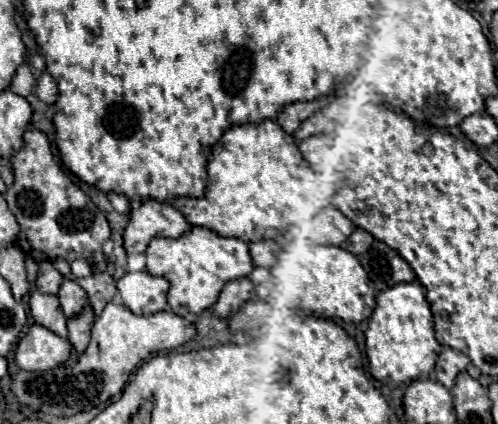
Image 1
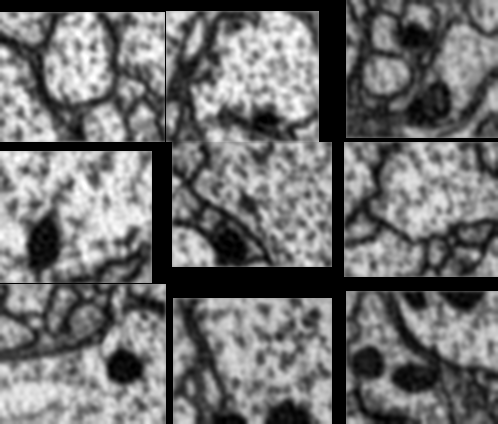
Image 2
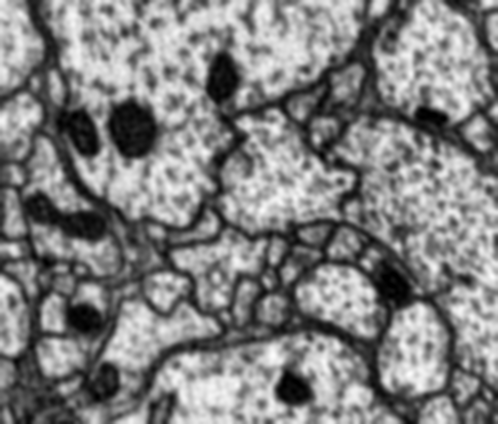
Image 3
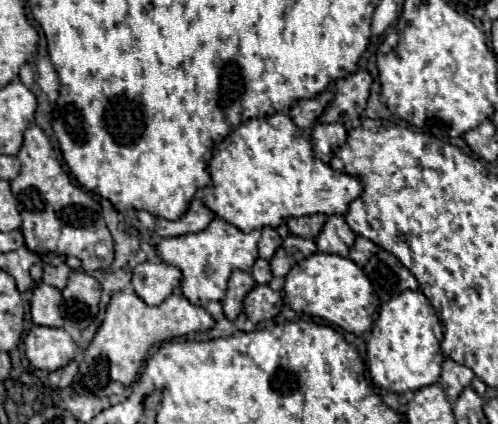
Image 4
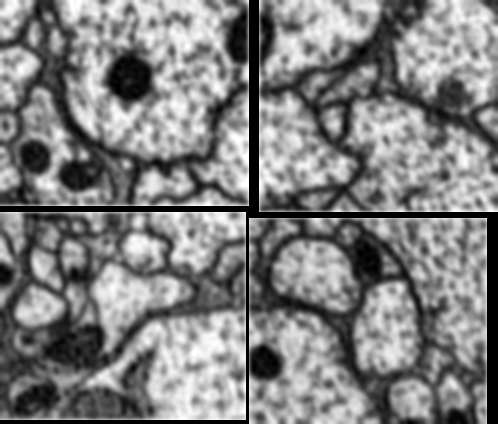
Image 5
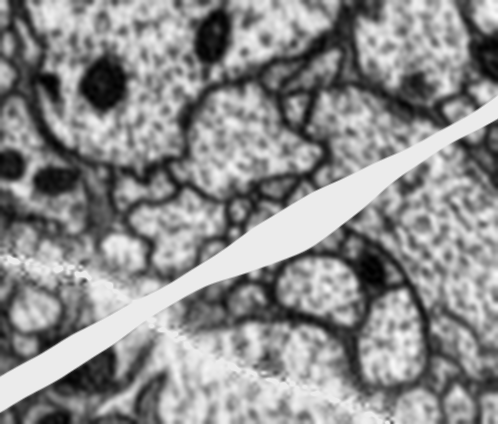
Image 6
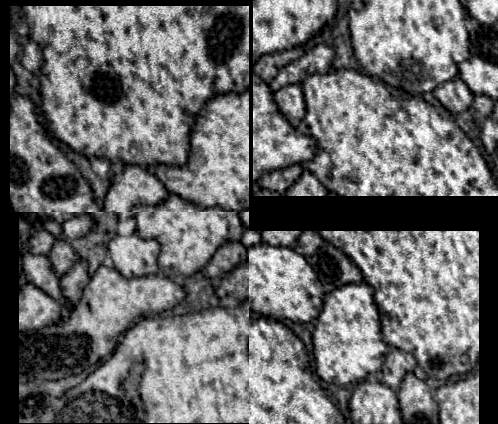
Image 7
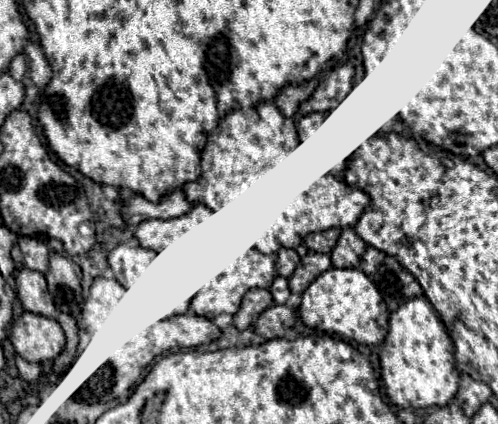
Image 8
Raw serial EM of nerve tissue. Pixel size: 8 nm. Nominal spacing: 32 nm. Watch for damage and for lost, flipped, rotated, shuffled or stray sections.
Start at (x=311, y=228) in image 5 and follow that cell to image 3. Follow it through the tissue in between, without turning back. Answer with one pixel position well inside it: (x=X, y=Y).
(x=345, y=247)

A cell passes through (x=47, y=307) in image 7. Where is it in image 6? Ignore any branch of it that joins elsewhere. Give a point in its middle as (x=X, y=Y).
(x=30, y=311)

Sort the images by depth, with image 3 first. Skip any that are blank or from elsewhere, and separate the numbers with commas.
3, 4, 2, 8, 6, 5, 1, 7

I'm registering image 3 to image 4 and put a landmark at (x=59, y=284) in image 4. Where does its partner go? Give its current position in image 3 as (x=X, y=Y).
(x=67, y=292)

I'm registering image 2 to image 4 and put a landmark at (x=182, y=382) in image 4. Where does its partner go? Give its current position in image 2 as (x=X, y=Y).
(x=7, y=397)

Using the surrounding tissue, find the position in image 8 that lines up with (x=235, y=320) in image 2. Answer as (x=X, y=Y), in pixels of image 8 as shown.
(x=65, y=2)

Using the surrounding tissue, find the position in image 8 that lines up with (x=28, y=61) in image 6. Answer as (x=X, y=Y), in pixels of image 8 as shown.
(x=36, y=81)

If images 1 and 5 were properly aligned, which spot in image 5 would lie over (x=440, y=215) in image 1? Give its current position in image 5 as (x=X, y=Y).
(x=450, y=205)

